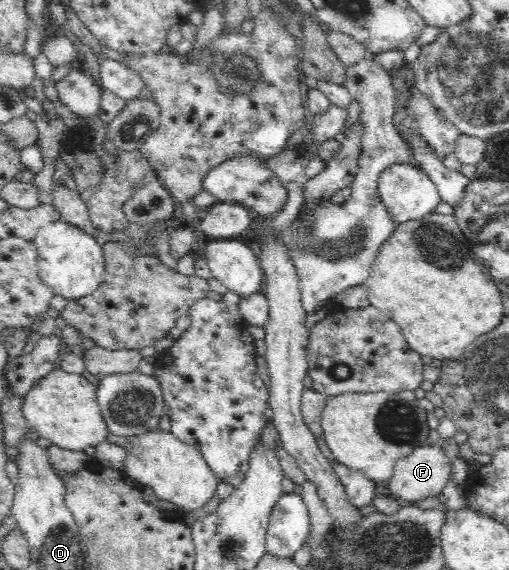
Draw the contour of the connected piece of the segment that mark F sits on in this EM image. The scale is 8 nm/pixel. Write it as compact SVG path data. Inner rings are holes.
M440 444L421 445L396 462L393 476L387 482L390 490L389 496L401 501L403 505L437 498L449 478L451 478L449 459Z

